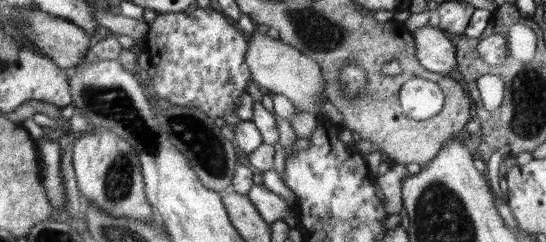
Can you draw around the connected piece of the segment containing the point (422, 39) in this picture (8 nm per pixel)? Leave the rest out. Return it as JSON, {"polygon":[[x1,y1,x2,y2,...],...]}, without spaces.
{"polygon":[[429,24,412,32,415,39,415,57,427,71,449,76,457,67,454,39,445,31]]}

